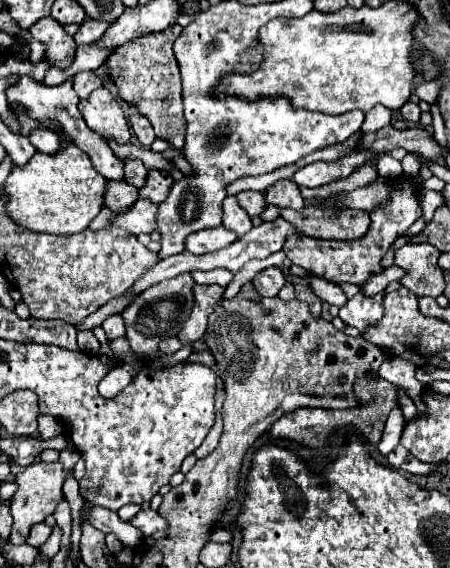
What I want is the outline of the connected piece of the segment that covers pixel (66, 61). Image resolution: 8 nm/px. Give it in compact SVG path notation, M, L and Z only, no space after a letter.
M52 17L38 19L28 31L36 41L46 45L44 59L52 67L66 69L66 67L70 67L74 63L76 43L74 43L72 35L68 35L64 31L64 27L60 27L60 23L56 23L56 19L52 19Z

